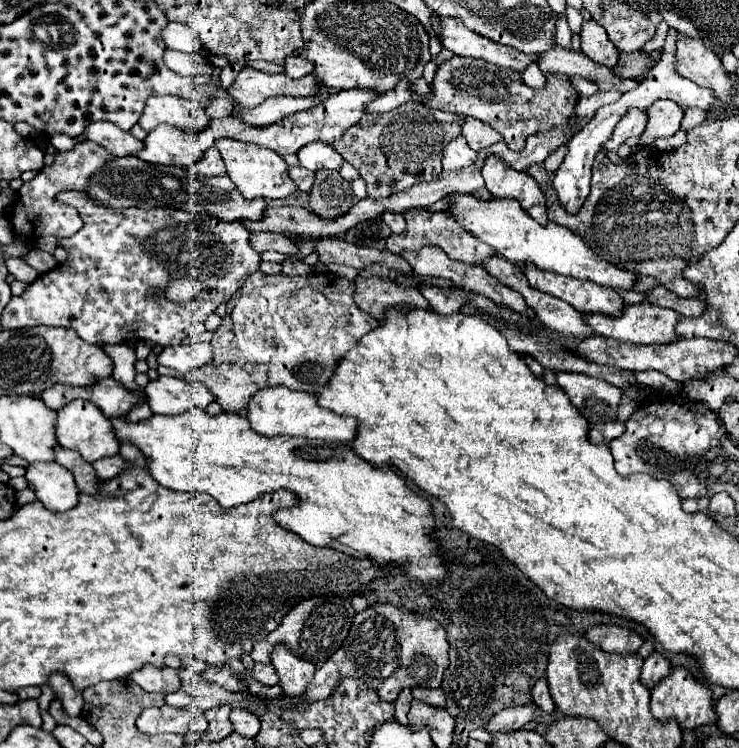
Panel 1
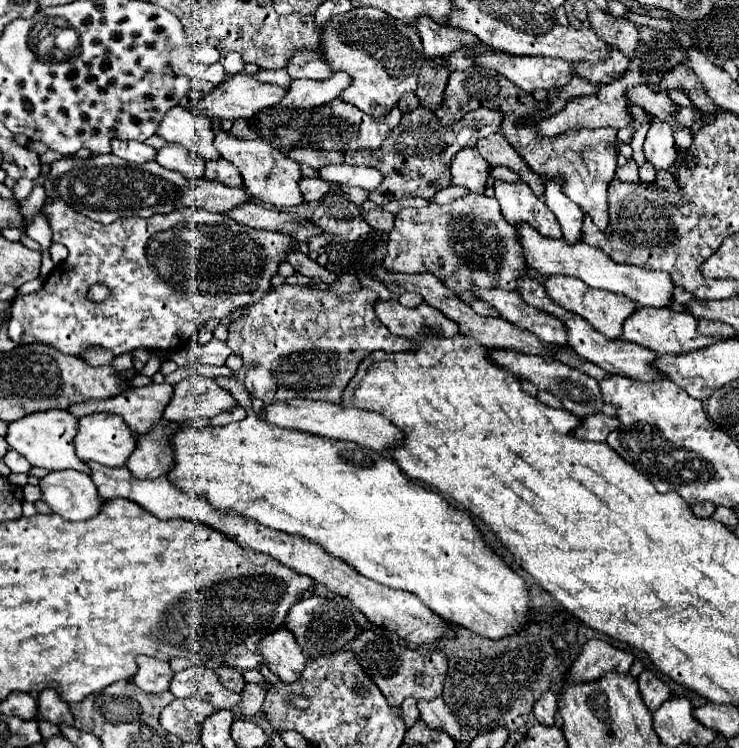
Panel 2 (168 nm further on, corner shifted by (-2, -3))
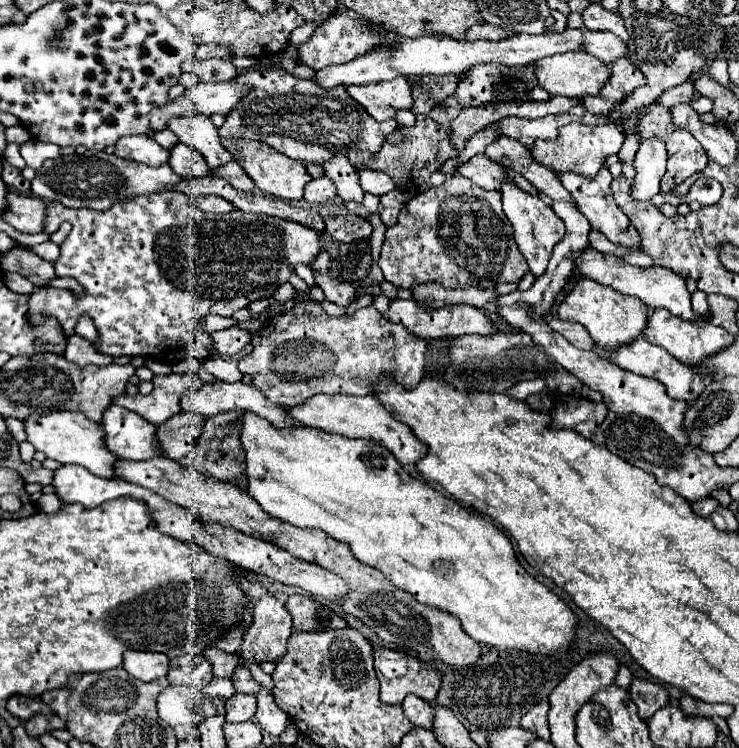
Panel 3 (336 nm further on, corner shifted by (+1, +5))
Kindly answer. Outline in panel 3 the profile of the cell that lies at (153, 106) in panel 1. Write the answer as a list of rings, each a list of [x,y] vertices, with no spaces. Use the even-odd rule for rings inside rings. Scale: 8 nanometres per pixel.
[[[205,115],[173,117],[169,119],[167,129],[171,129],[179,137],[179,141],[197,149],[211,169],[233,159],[233,155],[221,145],[217,127]]]

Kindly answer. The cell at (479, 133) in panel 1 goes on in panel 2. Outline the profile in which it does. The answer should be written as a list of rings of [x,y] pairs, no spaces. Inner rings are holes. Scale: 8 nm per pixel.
[[[496,133],[496,135],[490,135],[486,139],[480,139],[480,143],[476,145],[476,149],[480,151],[480,155],[492,165],[492,167],[498,167],[498,165],[504,165],[512,171],[516,171],[520,175],[520,179],[524,183],[528,183],[532,187],[532,191],[542,197],[544,195],[544,181],[540,179],[540,175],[532,173],[532,169],[528,167],[528,163],[518,155],[518,151],[504,139],[504,135]]]

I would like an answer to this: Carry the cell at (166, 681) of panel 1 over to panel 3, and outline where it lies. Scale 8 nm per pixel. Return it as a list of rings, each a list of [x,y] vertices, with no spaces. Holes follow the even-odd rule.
[[[125,651],[123,669],[139,681],[155,681],[167,675],[169,659],[165,653],[147,651]]]

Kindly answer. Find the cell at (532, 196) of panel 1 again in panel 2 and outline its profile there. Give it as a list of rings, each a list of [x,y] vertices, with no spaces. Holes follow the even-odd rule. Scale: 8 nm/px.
[[[496,181],[494,191],[502,207],[502,215],[512,227],[526,223],[548,239],[562,239],[562,229],[556,215],[532,193],[528,185],[524,185],[522,181],[512,185]]]

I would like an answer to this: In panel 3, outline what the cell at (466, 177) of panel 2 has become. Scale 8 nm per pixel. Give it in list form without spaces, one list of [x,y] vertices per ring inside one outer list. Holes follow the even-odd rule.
[[[483,153],[473,155],[469,161],[459,163],[455,169],[459,175],[471,179],[473,183],[477,183],[483,189],[501,189],[501,183],[505,181],[503,177],[503,167],[499,163],[493,163],[489,157],[485,157]]]

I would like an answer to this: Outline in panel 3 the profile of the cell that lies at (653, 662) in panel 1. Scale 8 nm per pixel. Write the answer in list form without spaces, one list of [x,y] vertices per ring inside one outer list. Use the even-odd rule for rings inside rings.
[[[641,677],[633,679],[633,683],[629,687],[629,693],[631,693],[635,705],[639,707],[639,717],[643,721],[647,721],[657,709],[661,709],[669,701],[669,695],[667,695],[665,687],[653,683],[653,681],[641,679]]]

